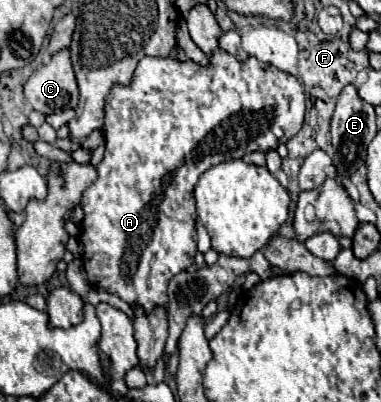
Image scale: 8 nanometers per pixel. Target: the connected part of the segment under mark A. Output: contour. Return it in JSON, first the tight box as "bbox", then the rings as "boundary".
{"bbox":[80,50,306,312],"boundary":[[[218,50],[210,56],[210,66],[202,68],[188,62],[178,62],[172,58],[144,58],[140,60],[136,72],[134,72],[134,80],[128,86],[116,86],[112,88],[110,96],[108,96],[108,104],[106,104],[106,124],[104,124],[104,138],[106,138],[106,154],[102,158],[102,162],[96,166],[98,178],[94,180],[94,184],[82,194],[80,206],[84,210],[84,220],[82,220],[82,230],[80,230],[80,242],[84,246],[84,254],[82,254],[82,262],[84,262],[84,270],[88,274],[88,282],[90,286],[110,292],[118,298],[122,298],[128,304],[136,304],[140,306],[144,312],[152,312],[156,306],[166,306],[168,304],[168,296],[166,296],[166,286],[170,282],[170,278],[182,270],[186,270],[192,262],[194,262],[194,254],[196,254],[196,228],[194,228],[194,220],[196,220],[196,208],[194,208],[194,186],[200,178],[200,174],[204,174],[208,168],[226,162],[226,160],[234,160],[234,158],[246,158],[248,154],[252,154],[254,150],[258,152],[268,152],[278,148],[280,144],[286,144],[292,136],[298,134],[298,130],[304,124],[304,104],[306,104],[306,94],[302,84],[290,76],[288,72],[282,72],[274,66],[268,66],[256,58],[248,58],[246,62],[238,62],[234,56],[228,56],[224,50]]]}

